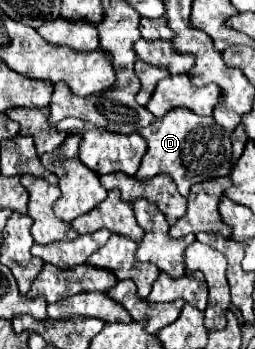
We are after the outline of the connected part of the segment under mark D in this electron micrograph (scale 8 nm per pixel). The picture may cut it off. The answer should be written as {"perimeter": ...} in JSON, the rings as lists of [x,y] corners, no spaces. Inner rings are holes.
{"perimeter":[[[173,108],[167,116],[153,120],[147,128],[141,130],[141,136],[147,140],[147,152],[141,160],[137,180],[145,182],[157,174],[169,174],[181,196],[189,194],[189,188],[197,182],[229,176],[231,172],[231,140],[223,126],[215,122],[211,116],[195,116],[187,112],[187,108]]]}

